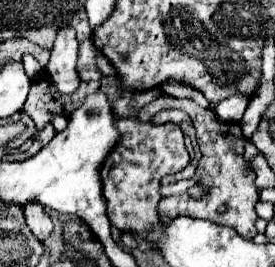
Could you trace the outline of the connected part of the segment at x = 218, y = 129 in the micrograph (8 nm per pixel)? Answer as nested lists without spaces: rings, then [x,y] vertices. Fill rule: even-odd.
[[[161,94],[153,102],[145,104],[145,108],[141,108],[137,118],[139,120],[151,120],[158,112],[166,109],[183,110],[193,120],[197,144],[199,144],[201,154],[203,154],[201,160],[199,160],[199,166],[197,166],[197,180],[203,182],[209,188],[209,192],[201,200],[193,200],[189,194],[177,194],[177,196],[163,198],[159,202],[161,222],[171,224],[177,216],[217,220],[223,226],[233,226],[243,238],[253,238],[257,234],[257,230],[255,230],[255,220],[257,220],[255,204],[259,200],[259,190],[253,184],[255,174],[247,168],[247,164],[243,160],[245,138],[241,134],[239,124],[225,124],[217,118],[217,114],[213,110],[201,108],[193,100],[187,100],[187,98],[181,100],[181,98],[175,98],[175,96],[169,96],[169,94]],[[223,204],[227,206],[225,210],[221,208]]]

